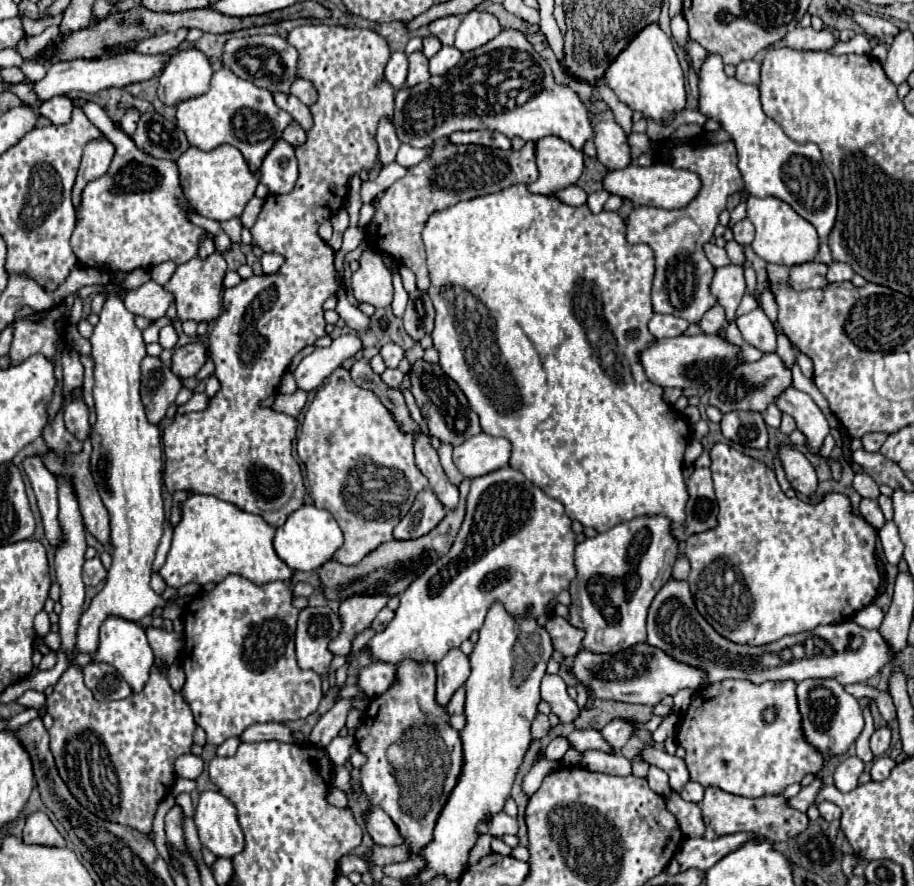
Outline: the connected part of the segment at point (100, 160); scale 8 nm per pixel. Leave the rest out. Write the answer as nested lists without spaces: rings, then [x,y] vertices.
[[[96,139],[86,145],[82,165],[80,165],[80,171],[76,177],[76,185],[72,189],[74,207],[80,207],[80,195],[82,195],[84,187],[92,179],[98,179],[100,175],[104,175],[104,171],[108,171],[112,157],[114,157],[114,145],[108,139]]]

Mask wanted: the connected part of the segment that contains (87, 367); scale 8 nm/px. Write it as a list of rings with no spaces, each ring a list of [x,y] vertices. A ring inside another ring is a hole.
[[[80,354],[80,361],[84,367],[84,381],[83,381],[83,398],[85,403],[90,409],[90,434],[92,434],[94,429],[94,424],[96,422],[96,414],[94,409],[94,399],[93,399],[93,385],[94,385],[94,375],[93,375],[93,361],[90,356]]]

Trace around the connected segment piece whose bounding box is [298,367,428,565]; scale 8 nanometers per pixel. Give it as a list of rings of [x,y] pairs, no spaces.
[[[338,367],[316,391],[302,423],[302,435],[298,437],[298,457],[306,467],[307,490],[314,505],[330,511],[344,533],[344,545],[334,553],[336,561],[356,565],[376,547],[392,541],[396,523],[410,511],[416,495],[428,487],[428,479],[420,475],[420,469],[414,463],[414,441],[412,435],[400,431],[400,425],[392,419],[392,413],[380,399],[376,399],[376,393],[352,383],[352,377],[344,367]]]

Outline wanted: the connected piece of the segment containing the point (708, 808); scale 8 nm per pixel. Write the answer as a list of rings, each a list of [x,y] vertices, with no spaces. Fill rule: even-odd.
[[[708,787],[700,803],[700,809],[708,825],[716,831],[716,835],[746,831],[758,837],[766,837],[772,843],[782,843],[800,835],[800,831],[806,831],[810,823],[808,815],[802,811],[796,811],[794,807],[788,807],[788,799],[782,795],[762,795],[756,799],[748,799],[748,797],[740,797],[740,795],[732,795],[732,793]]]

